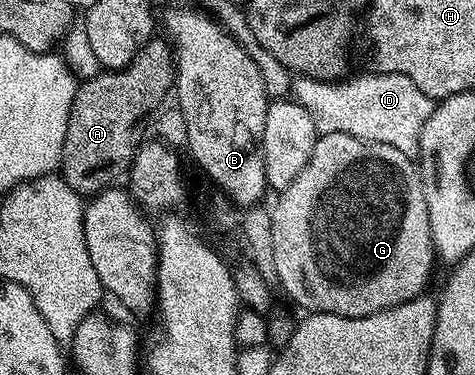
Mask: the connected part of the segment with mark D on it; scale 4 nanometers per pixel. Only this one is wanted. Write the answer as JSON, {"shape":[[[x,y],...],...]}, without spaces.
{"shape":[[[388,71],[374,74],[359,75],[346,81],[299,77],[293,83],[293,98],[307,110],[309,117],[313,117],[319,135],[349,133],[358,139],[393,145],[393,149],[401,149],[401,153],[418,156],[419,135],[425,121],[429,121],[435,111],[436,100],[421,93],[409,77]]]}

